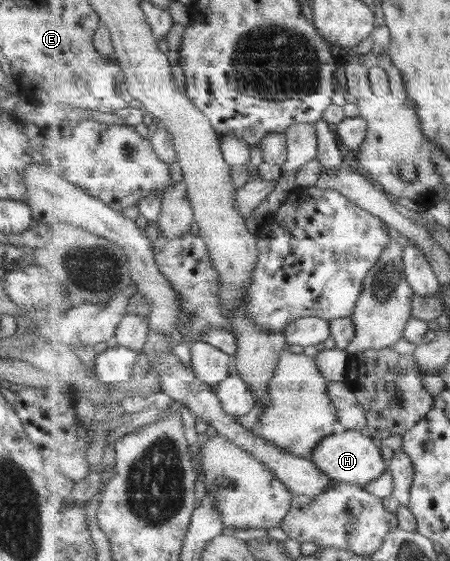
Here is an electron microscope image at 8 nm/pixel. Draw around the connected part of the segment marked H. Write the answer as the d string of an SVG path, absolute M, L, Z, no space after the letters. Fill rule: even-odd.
M341 428L330 435L316 447L311 460L336 482L353 483L359 486L366 485L378 479L386 471L386 463L382 457L381 445L367 433Z

